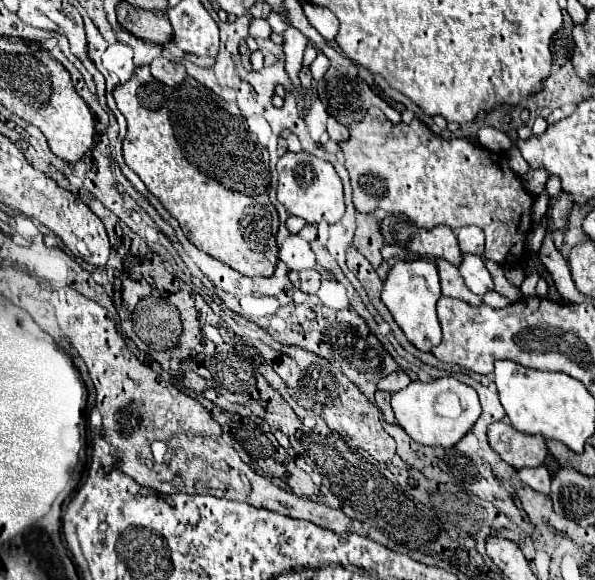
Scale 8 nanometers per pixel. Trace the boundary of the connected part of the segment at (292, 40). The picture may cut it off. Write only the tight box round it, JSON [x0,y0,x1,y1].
[283,28,309,88]

